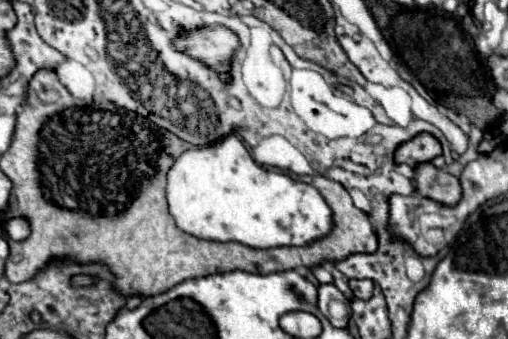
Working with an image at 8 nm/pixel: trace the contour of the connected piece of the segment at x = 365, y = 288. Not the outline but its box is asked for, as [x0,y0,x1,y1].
[350,280,374,300]

